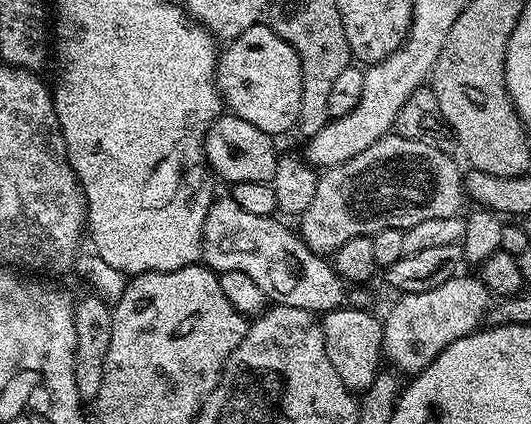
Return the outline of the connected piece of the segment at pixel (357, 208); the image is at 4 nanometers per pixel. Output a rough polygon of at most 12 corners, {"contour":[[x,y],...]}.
{"contour":[[396,132],[323,169],[300,215],[326,256],[458,214],[463,171]]}

